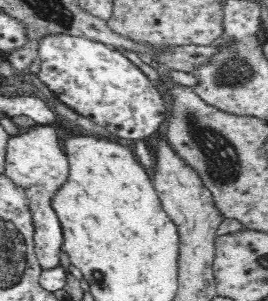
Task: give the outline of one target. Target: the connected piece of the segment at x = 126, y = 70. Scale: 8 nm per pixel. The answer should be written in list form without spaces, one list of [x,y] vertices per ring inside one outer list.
[[[50,33],[38,39],[36,50],[41,63],[37,74],[44,86],[47,86],[63,104],[114,136],[133,140],[147,135],[152,137],[154,131],[165,123],[168,115],[167,106],[164,105],[160,91],[134,62],[118,50],[114,50],[114,47],[84,37]]]

